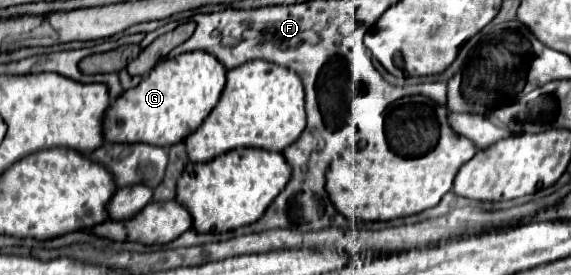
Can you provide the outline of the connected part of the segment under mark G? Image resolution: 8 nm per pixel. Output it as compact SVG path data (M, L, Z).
M192 51L174 59L164 59L134 89L130 89L130 93L124 93L118 99L114 99L114 103L110 105L110 115L104 117L104 139L110 143L148 143L158 147L170 147L174 143L180 143L190 133L194 133L200 127L200 123L208 117L208 113L214 109L224 89L224 81L224 65L220 65L220 61L216 61L212 55L204 51Z

